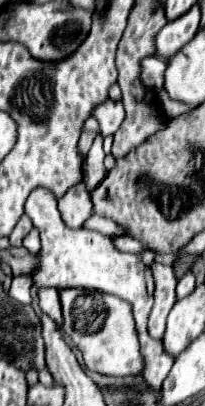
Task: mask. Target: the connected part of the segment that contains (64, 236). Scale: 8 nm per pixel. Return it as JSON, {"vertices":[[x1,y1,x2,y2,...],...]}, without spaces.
{"vertices":[[35,189,27,203,25,213,33,219,33,225,41,233,41,251,39,251,39,269,33,273,33,283,37,287,53,287,53,289,65,289,65,287,85,287,85,289,97,289,105,293,113,293,133,307,133,317,137,323,137,333,141,341,141,355,145,357,145,373,143,379,155,389,161,389,163,379,173,367,173,355,169,355,163,349,161,341,155,341,147,333,147,319,149,311,153,307,153,273,151,269,141,261,139,255,121,253,105,235,89,229,67,229,65,223,59,219,57,201,47,189]]}

